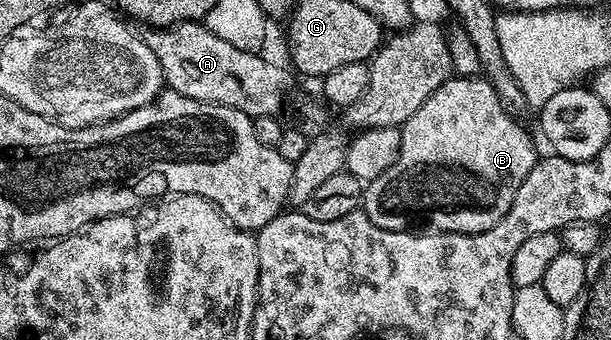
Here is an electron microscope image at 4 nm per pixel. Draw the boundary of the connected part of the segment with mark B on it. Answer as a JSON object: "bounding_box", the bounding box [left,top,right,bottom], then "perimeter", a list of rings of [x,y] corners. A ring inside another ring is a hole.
{"bounding_box":[362,76,538,233],"perimeter":[[[483,76],[449,77],[399,126],[398,159],[386,167],[378,179],[367,182],[362,193],[362,211],[370,223],[395,233],[421,227],[431,227],[438,233],[481,233],[494,227],[494,223],[510,211],[510,203],[514,203],[522,179],[530,175],[538,160],[531,135],[516,121],[519,120],[509,113],[496,88]]]}

